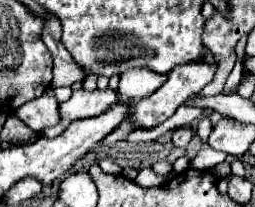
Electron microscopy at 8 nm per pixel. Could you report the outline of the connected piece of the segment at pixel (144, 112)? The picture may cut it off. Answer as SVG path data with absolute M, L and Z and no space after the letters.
M198 60L198 62L188 62L188 64L174 66L174 70L168 72L166 84L160 86L152 96L148 96L148 98L144 98L144 100L140 100L140 102L136 104L132 118L140 124L140 128L152 128L152 126L164 122L166 118L170 118L170 116L176 112L176 108L178 108L180 104L184 104L190 96L198 94L208 82L212 82L212 78L214 78L214 74L216 74L216 66L218 66L218 62L208 64L206 60Z

